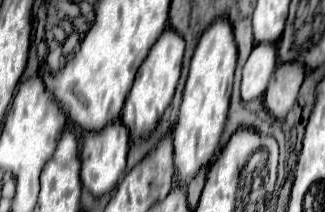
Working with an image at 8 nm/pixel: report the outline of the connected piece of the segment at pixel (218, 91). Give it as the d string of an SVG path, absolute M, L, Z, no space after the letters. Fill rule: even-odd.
M216 18L196 44L182 94L178 122L174 126L174 166L180 182L188 182L200 166L208 166L218 148L230 104L236 56L238 50L228 18Z

